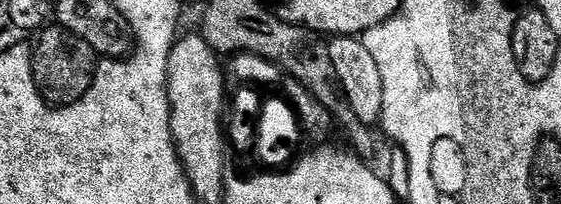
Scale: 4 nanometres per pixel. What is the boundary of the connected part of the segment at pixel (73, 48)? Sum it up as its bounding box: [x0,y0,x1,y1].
[31,25,98,109]

